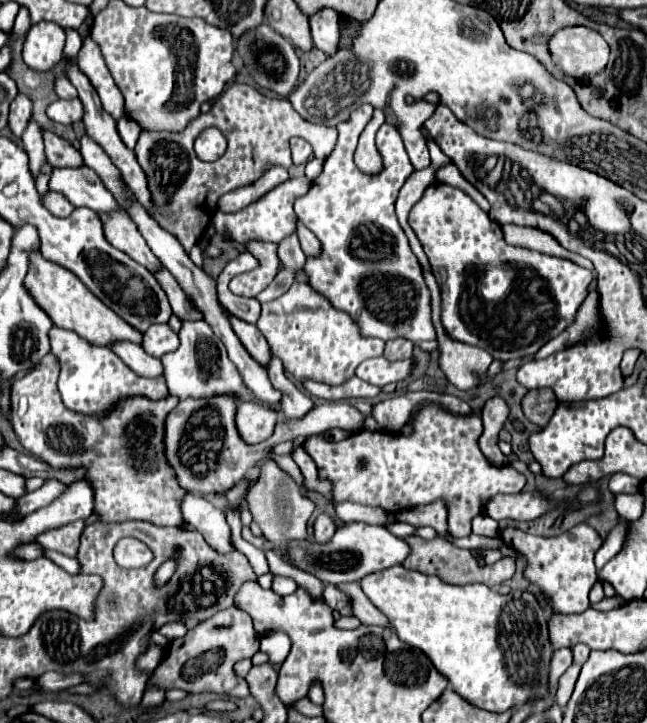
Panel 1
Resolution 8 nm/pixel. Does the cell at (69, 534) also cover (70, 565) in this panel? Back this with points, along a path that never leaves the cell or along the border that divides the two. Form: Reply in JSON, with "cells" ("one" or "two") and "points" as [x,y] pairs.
{"cells":"two","points":[[41,548],[46,548],[49,550],[60,552],[70,558],[76,558]]}

